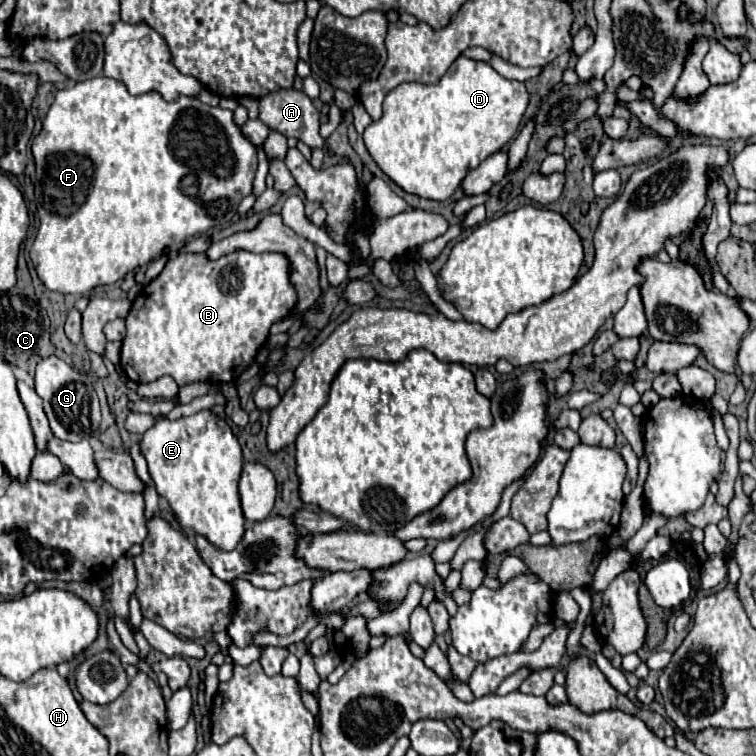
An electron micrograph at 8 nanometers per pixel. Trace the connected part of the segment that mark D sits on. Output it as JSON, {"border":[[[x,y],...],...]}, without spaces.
{"border":[[[459,56],[439,84],[403,82],[393,88],[383,102],[383,118],[365,128],[363,140],[377,166],[405,192],[429,200],[447,200],[459,188],[461,176],[477,168],[487,156],[499,152],[519,130],[521,118],[529,104],[523,82],[507,80],[491,64]]]}

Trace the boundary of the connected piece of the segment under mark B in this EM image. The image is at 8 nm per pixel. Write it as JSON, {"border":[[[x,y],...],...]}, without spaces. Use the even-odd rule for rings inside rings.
{"border":[[[233,252],[221,260],[209,260],[205,254],[179,254],[169,260],[163,272],[147,284],[133,300],[127,316],[127,336],[121,348],[121,366],[129,380],[137,384],[155,382],[161,376],[171,376],[179,386],[207,380],[231,382],[251,362],[269,336],[269,328],[291,316],[297,304],[295,286],[289,280],[291,262],[279,252]]]}

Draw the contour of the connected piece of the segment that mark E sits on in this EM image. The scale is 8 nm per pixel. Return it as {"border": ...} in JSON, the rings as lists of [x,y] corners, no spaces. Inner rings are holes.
{"border":[[[211,410],[179,420],[165,418],[141,436],[139,446],[159,496],[169,502],[179,524],[193,528],[195,534],[205,536],[217,548],[235,548],[245,532],[237,490],[243,454],[229,424]]]}

